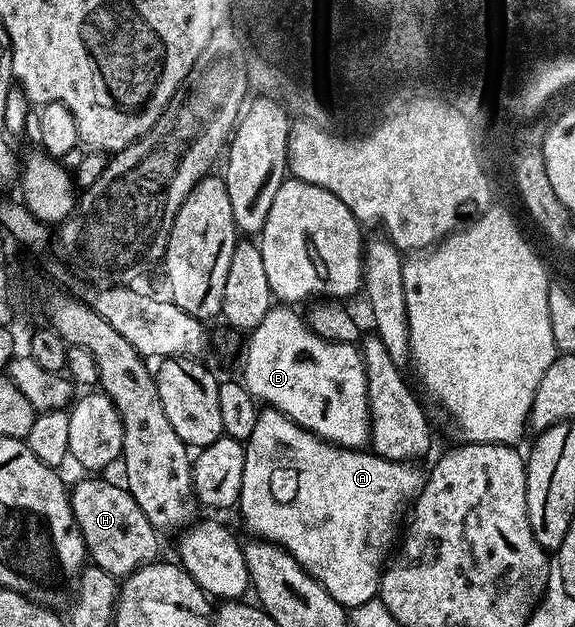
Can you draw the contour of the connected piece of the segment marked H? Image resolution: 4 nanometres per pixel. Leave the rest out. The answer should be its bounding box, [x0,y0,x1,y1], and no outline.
[69,478,160,578]

